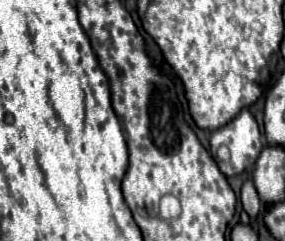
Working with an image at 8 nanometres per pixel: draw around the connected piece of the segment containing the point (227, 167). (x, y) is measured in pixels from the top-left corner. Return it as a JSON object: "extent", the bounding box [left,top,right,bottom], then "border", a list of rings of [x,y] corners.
{"extent":[210,109,262,177],"border":[[[242,109],[230,123],[210,133],[210,151],[226,145],[230,151],[228,161],[216,161],[226,177],[240,175],[262,151],[260,129],[254,115]]]}

